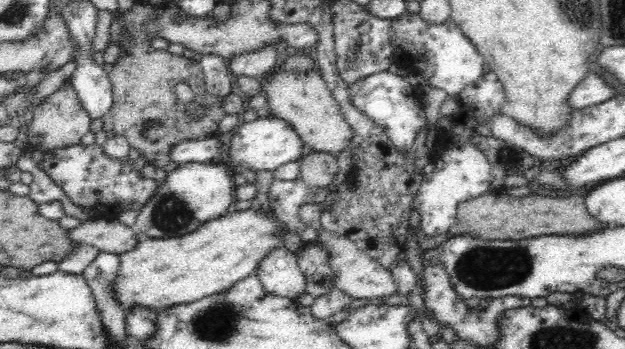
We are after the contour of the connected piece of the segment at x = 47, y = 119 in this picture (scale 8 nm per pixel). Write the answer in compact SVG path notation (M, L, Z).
M69 82L64 84L54 93L47 96L42 103L34 108L33 119L28 125L28 148L48 152L54 148L64 148L80 144L80 139L90 131L90 115L82 107L77 92Z

